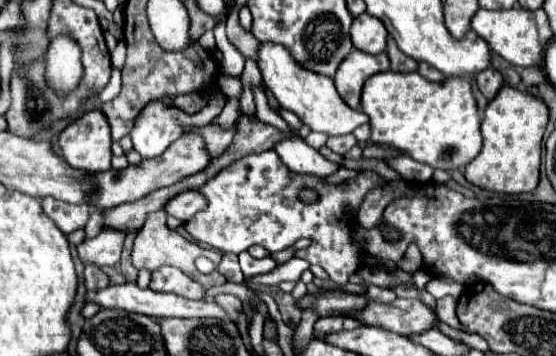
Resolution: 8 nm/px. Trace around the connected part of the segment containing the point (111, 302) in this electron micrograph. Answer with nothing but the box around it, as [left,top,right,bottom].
[86,284,226,318]

